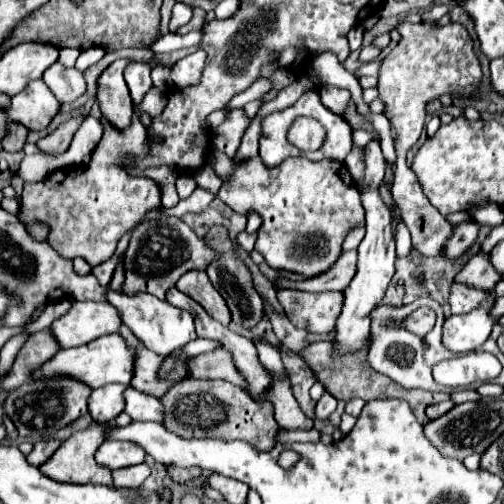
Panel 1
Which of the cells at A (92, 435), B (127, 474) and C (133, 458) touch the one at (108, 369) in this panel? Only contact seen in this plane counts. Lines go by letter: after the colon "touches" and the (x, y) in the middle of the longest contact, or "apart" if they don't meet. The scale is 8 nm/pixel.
A: apart
B: apart
C: apart

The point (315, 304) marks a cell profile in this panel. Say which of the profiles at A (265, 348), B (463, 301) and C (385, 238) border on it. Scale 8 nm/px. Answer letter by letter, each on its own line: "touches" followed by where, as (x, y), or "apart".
A: apart
B: apart
C: touches (341, 310)

